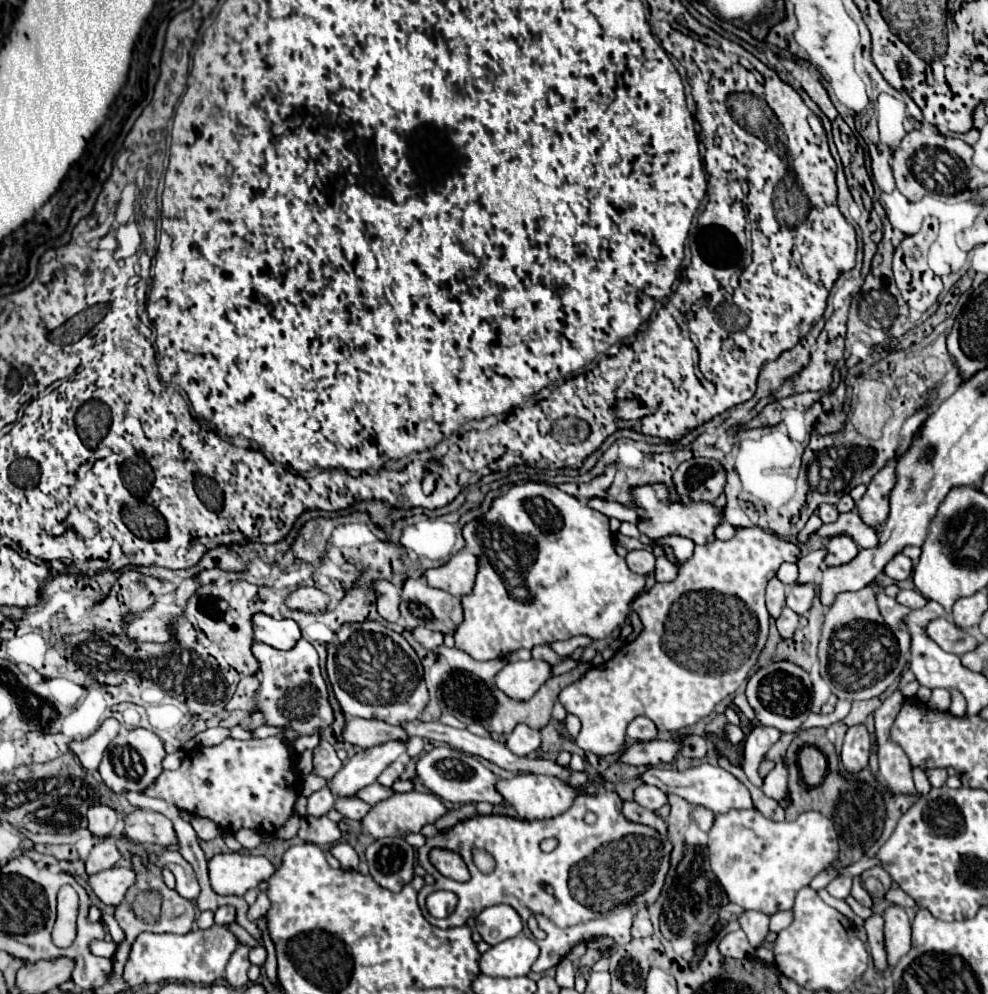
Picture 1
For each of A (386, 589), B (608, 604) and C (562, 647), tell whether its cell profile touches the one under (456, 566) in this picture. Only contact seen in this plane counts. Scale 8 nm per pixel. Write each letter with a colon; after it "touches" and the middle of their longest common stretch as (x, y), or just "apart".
A: apart
B: touches (476, 570)
C: apart

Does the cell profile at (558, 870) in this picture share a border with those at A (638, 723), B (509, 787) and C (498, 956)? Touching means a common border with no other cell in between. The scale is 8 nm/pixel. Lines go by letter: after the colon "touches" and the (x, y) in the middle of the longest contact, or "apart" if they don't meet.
A: apart
B: touches (554, 815)
C: touches (537, 945)

